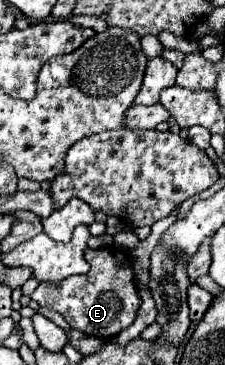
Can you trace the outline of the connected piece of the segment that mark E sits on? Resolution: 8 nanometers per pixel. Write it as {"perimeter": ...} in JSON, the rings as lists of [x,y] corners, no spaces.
{"perimeter":[[[112,246],[98,248],[98,250],[88,248],[84,258],[90,264],[88,274],[70,276],[60,284],[42,282],[30,298],[36,300],[42,308],[62,314],[64,320],[74,330],[80,330],[84,334],[98,336],[98,338],[114,338],[134,322],[142,302],[136,288],[136,280],[134,280],[132,260],[124,252]]]}

